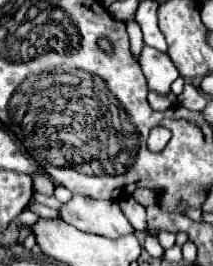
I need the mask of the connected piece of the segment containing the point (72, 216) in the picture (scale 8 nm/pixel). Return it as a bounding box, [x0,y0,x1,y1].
[58,195,134,237]

